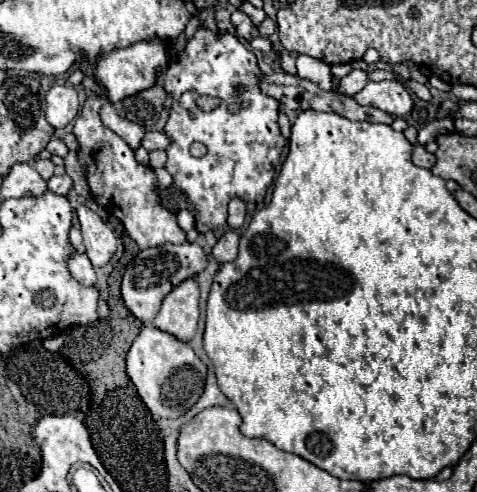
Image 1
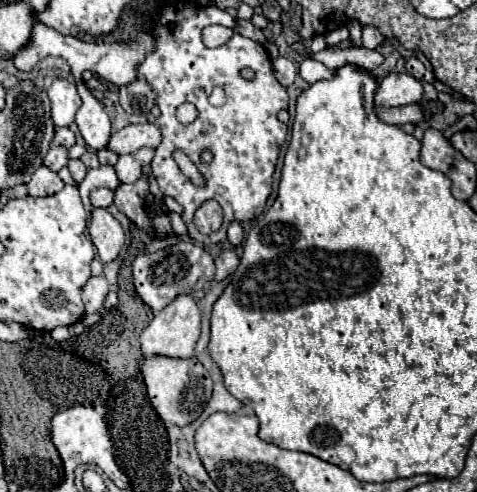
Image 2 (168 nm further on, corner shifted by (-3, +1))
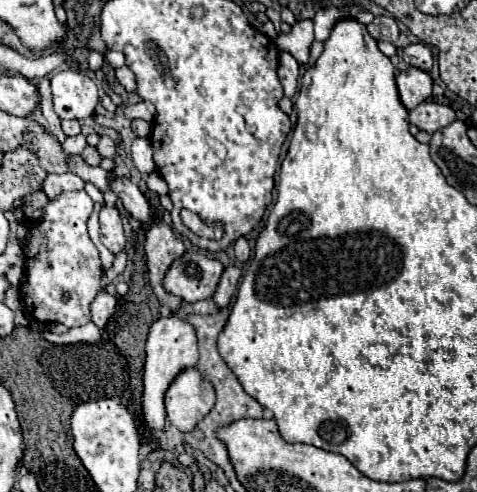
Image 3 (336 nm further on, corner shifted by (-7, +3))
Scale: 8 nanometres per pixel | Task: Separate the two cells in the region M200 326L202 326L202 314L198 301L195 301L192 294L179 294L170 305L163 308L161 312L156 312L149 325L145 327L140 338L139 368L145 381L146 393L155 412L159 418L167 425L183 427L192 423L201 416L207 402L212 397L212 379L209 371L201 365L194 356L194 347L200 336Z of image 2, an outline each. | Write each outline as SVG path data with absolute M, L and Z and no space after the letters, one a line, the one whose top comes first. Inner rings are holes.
M179 294L170 305L156 312L149 325L145 327L140 338L140 352L142 356L163 355L164 357L187 359L194 356L194 347L200 336L202 314L198 301L192 294Z
M146 355L139 357L139 368L145 381L146 393L155 412L167 425L183 427L201 416L212 397L212 379L209 371L192 356L187 359Z

